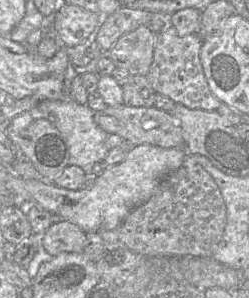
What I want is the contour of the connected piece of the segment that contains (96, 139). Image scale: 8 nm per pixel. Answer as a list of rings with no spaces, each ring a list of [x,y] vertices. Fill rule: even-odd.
[[[69,61],[63,79],[64,98],[59,100],[42,100],[29,111],[34,120],[46,119],[50,113],[53,113],[55,115],[53,124],[61,133],[69,152],[69,165],[78,166],[85,173],[93,173],[94,164],[102,162],[108,153],[105,141],[109,134],[96,124],[94,111],[86,104],[79,104],[70,97],[71,82],[76,76],[77,73]]]

